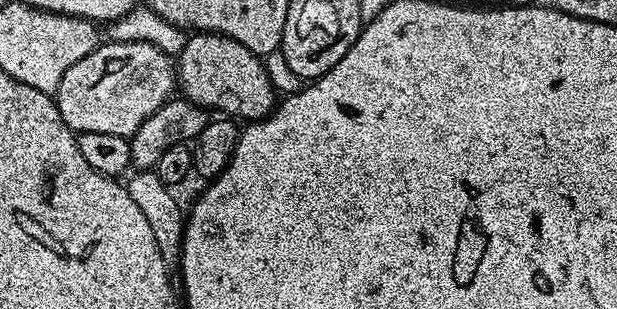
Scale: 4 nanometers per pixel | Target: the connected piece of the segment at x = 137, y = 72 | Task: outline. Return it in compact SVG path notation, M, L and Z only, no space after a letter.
M106 41L87 56L83 56L83 60L71 64L67 72L63 72L63 80L59 80L59 88L55 95L59 112L66 124L77 134L111 132L111 136L130 139L141 127L143 120L147 120L151 112L155 112L164 102L169 101L174 93L173 62L174 59L159 48L155 48L155 44Z

